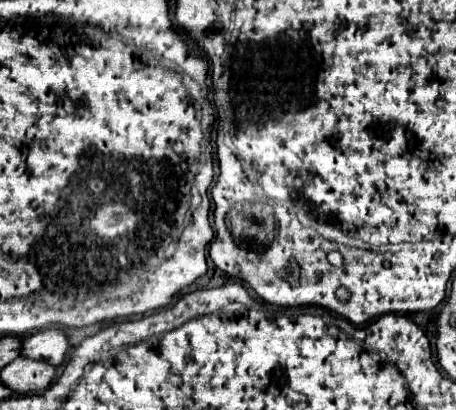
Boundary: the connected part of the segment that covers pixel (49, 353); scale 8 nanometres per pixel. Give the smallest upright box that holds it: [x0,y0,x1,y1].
[20,328,68,366]

